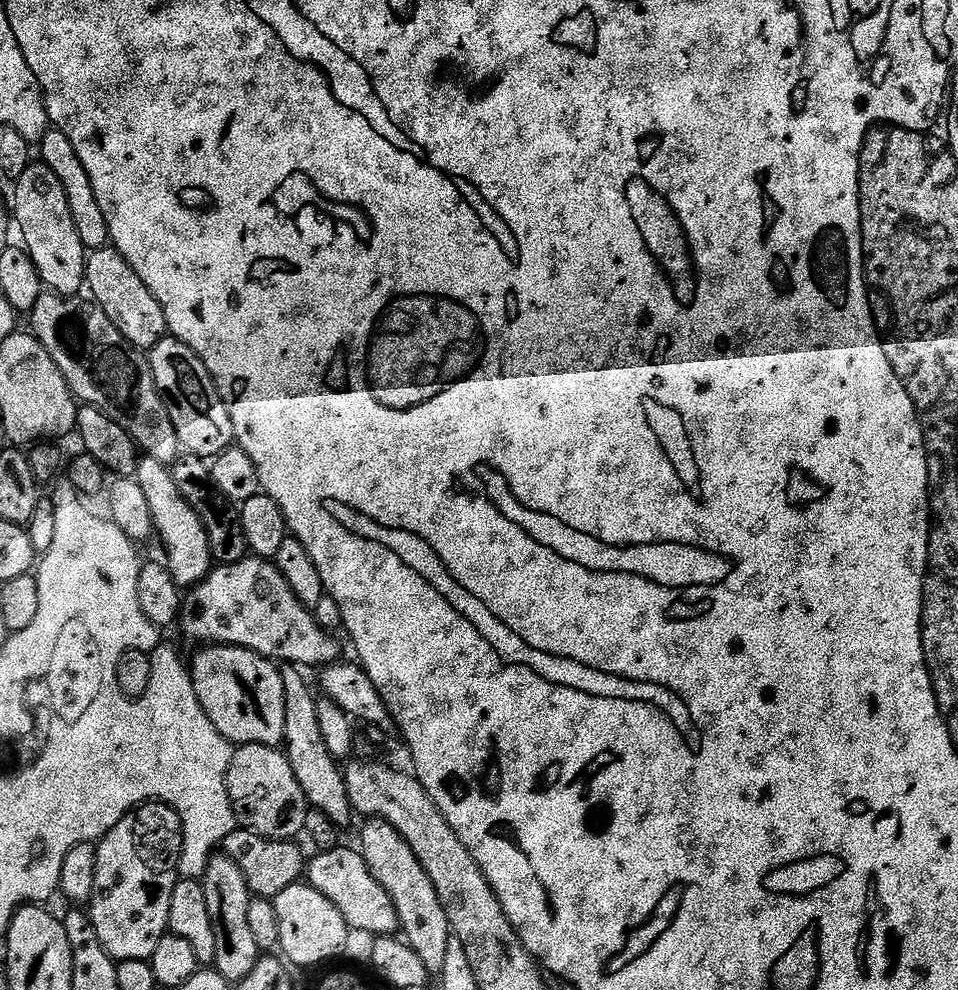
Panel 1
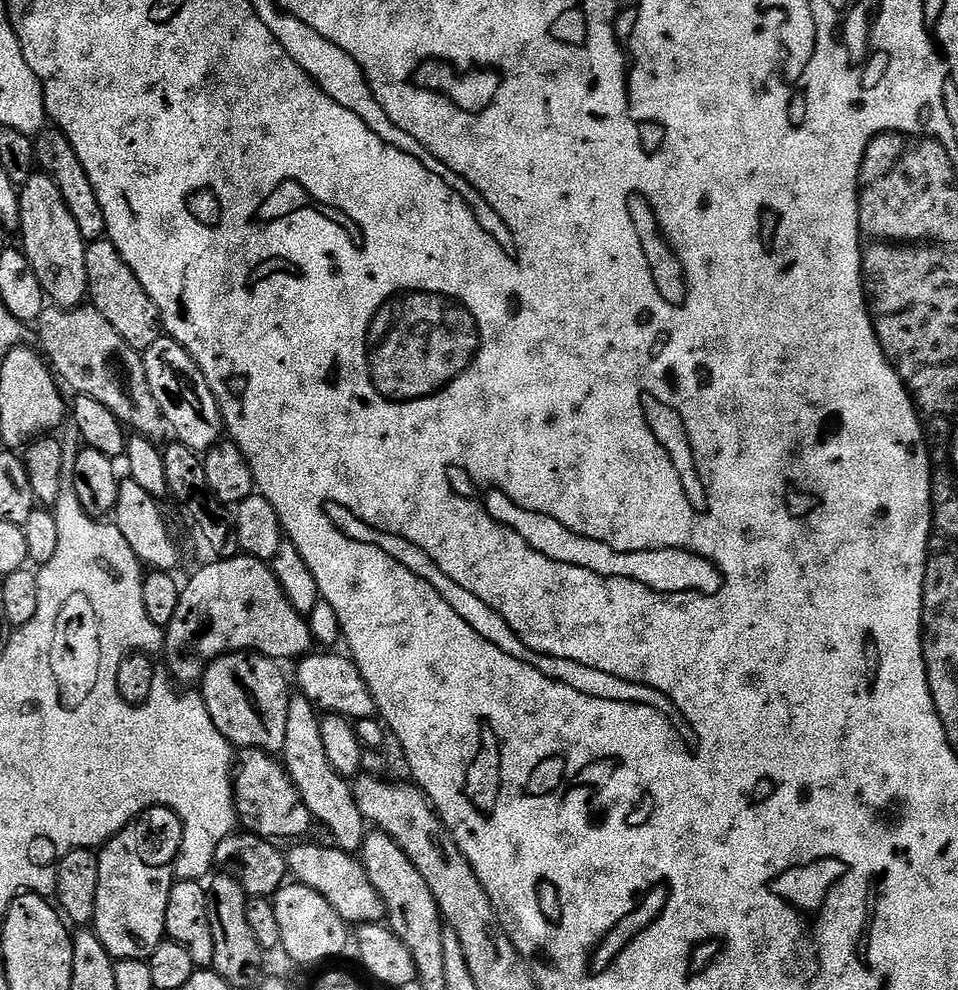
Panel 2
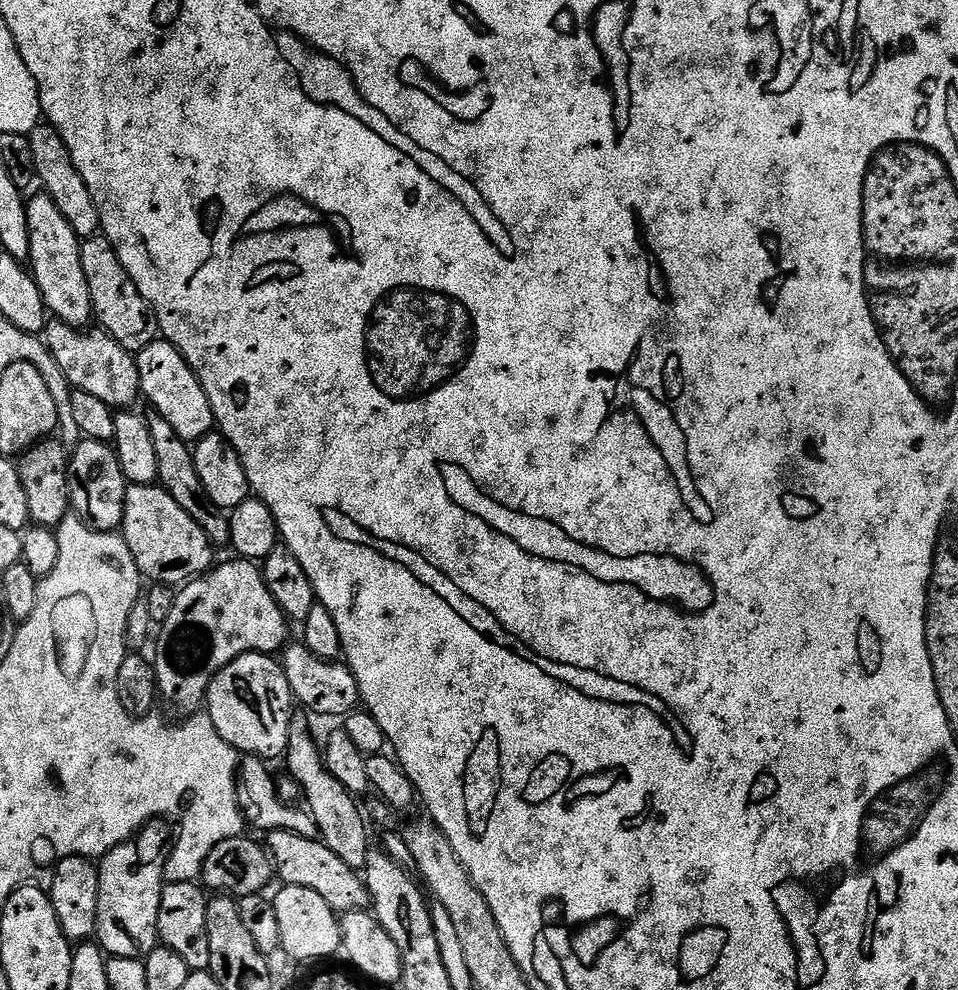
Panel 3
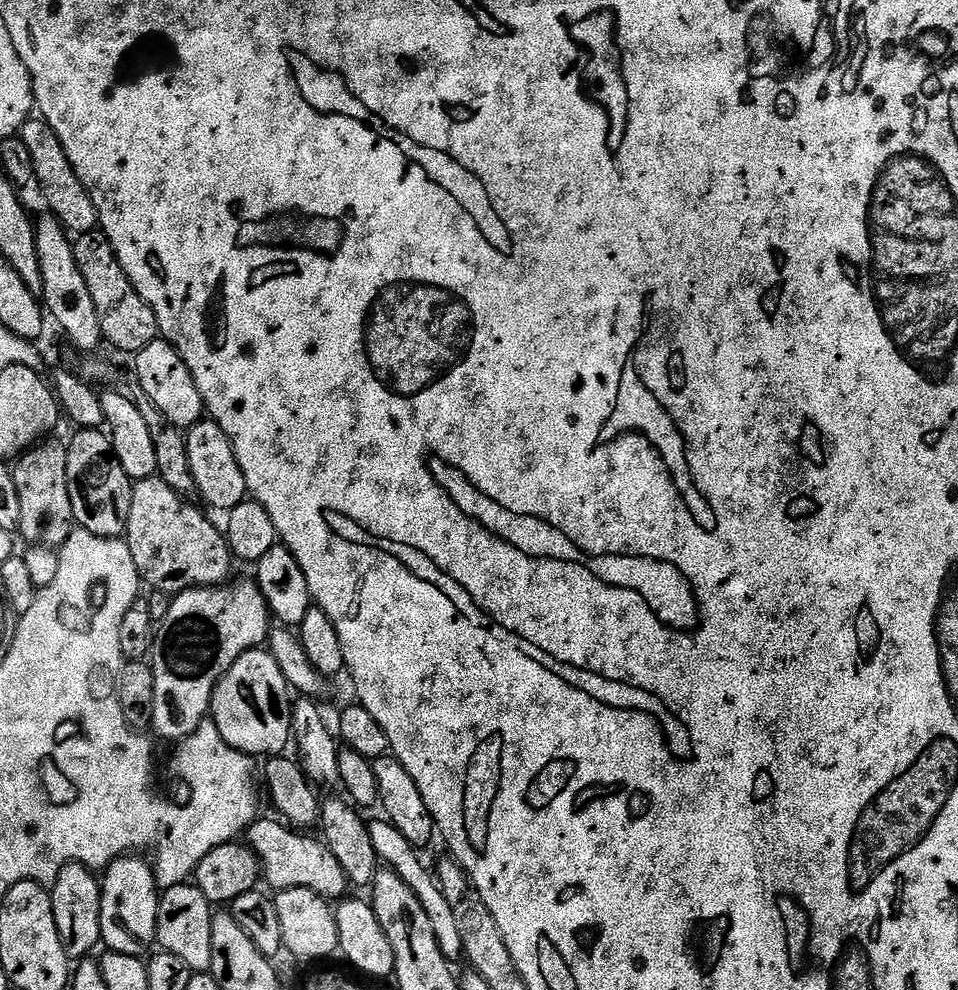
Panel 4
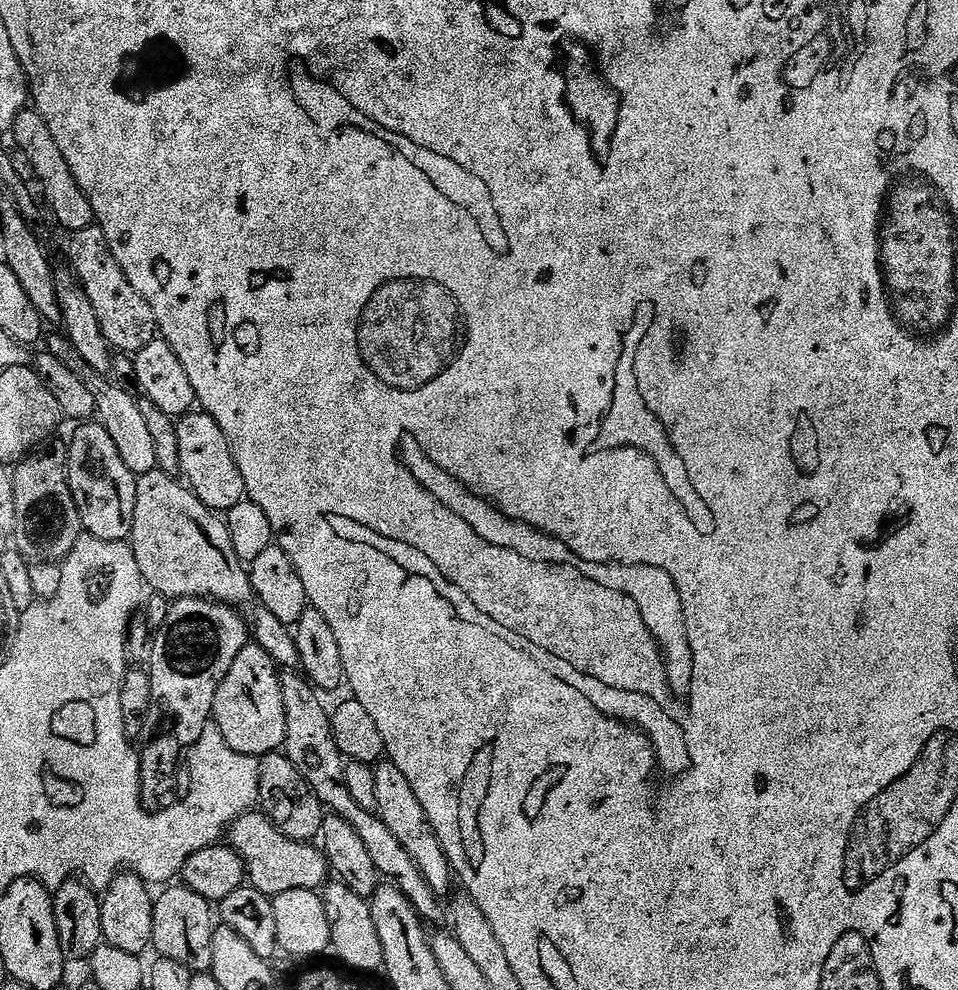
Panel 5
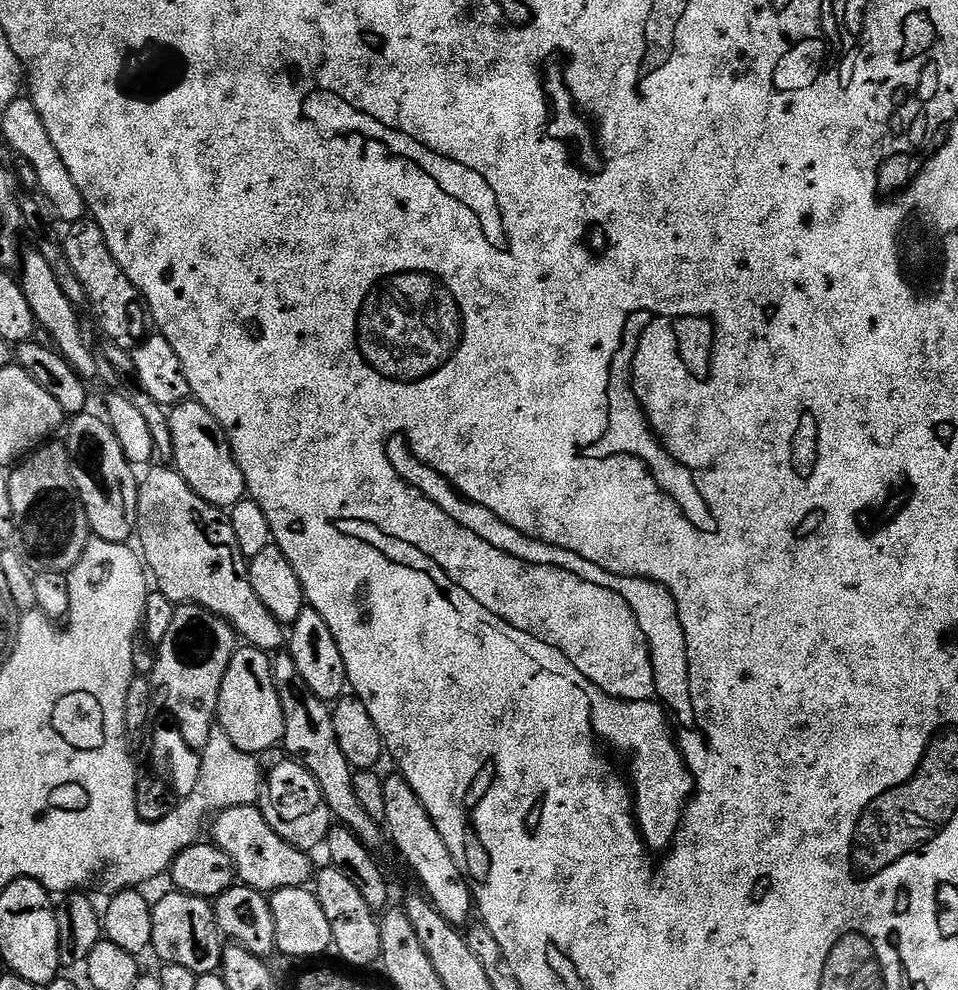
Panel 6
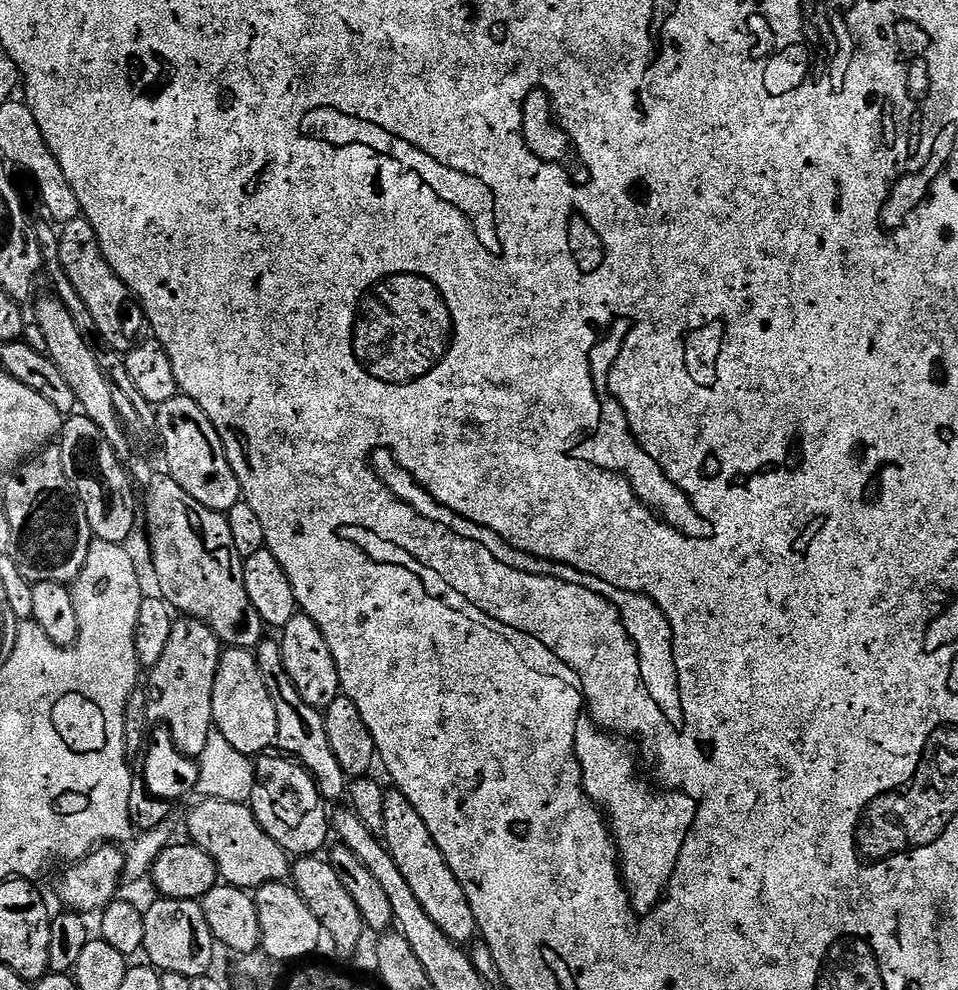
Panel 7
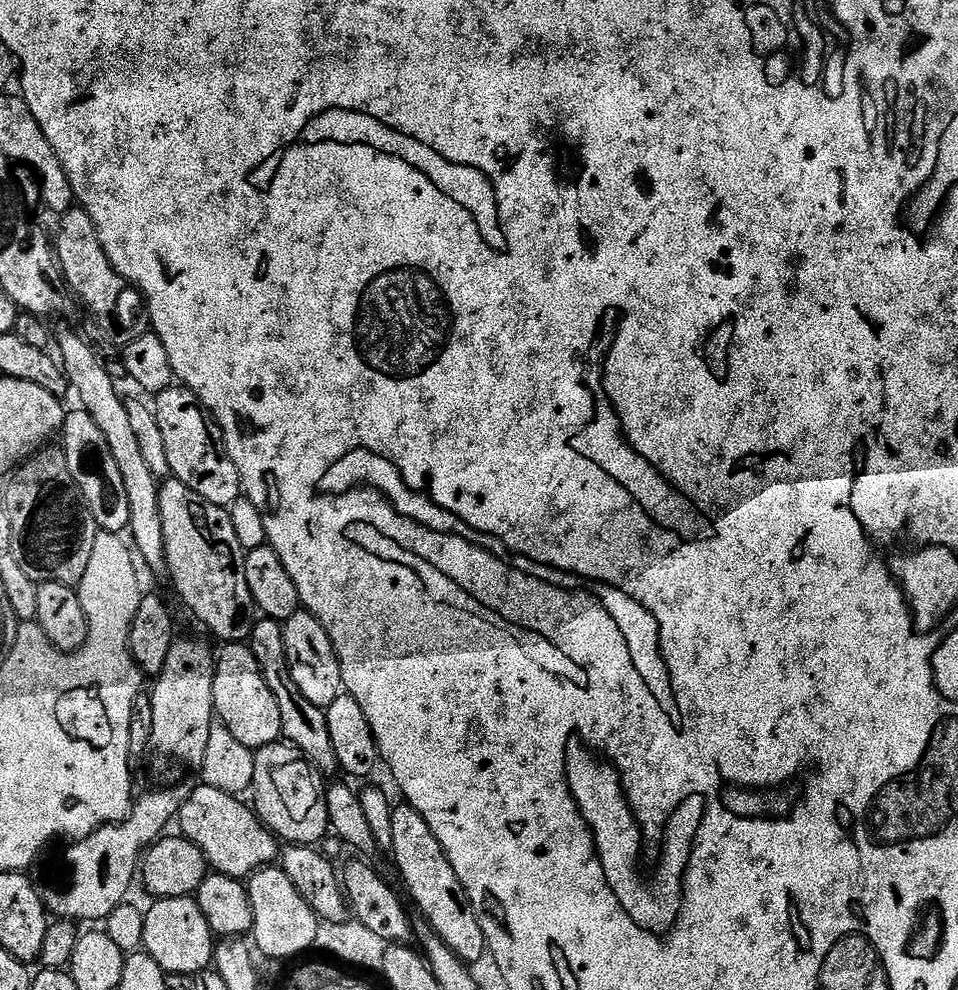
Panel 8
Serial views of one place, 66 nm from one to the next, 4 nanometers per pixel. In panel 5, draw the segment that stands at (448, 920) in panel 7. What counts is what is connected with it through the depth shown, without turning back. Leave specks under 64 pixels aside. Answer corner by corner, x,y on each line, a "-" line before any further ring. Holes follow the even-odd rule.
380,762
375,765
378,806
375,813
382,822
406,846
406,854
414,858
414,866
422,870
422,878
430,882
430,886
436,891
437,896
444,898
454,884
454,873
452,864
448,860
448,855
442,850
442,842
438,842
438,834
434,834
434,826
430,826
430,818
426,818
426,810
422,810
422,802
418,802
418,797
414,795
414,789
410,787
410,782
398,766
390,762

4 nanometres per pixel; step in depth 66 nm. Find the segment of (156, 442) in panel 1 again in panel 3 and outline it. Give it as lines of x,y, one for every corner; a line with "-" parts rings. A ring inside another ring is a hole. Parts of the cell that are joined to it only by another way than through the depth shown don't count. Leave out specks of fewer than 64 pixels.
52,322
45,327
42,339
75,391
94,394
94,398
102,398
102,402
106,402
113,410
131,409
131,404
136,399
139,401
142,396
135,355
118,346
118,342
114,342
114,338
110,338
107,332
90,331
83,327

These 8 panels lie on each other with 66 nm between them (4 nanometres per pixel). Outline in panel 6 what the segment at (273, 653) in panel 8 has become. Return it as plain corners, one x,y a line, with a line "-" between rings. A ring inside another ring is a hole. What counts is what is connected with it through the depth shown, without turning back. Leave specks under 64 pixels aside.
281,650
275,653
271,662
274,686
278,690
284,715
283,751
313,776
331,815
343,827
352,831
362,843
367,844
369,849
377,850
376,848
386,844
386,832
381,821
370,818
370,814
362,810
362,802
358,802
358,794
354,794
354,769
342,754
338,738
335,737
332,708
317,698
310,686
306,686
306,678
298,674
298,666
294,666
291,651

